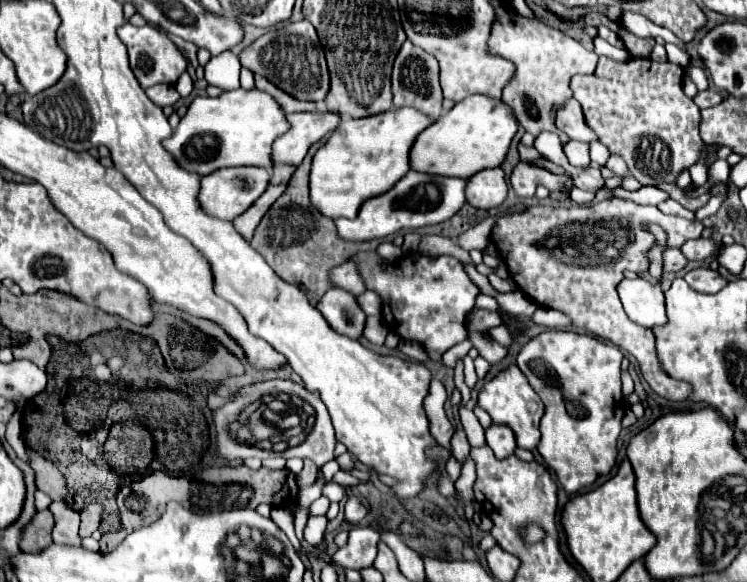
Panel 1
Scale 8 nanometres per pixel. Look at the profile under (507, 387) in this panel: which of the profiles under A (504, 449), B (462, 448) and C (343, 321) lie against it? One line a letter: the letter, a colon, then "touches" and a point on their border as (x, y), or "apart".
A: touches (510, 428)
B: apart
C: apart

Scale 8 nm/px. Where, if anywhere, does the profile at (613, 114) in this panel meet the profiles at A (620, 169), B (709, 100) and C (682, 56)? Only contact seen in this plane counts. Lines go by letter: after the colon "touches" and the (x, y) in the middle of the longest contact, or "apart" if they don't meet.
A: touches (622, 160)
B: touches (696, 104)
C: touches (676, 64)

